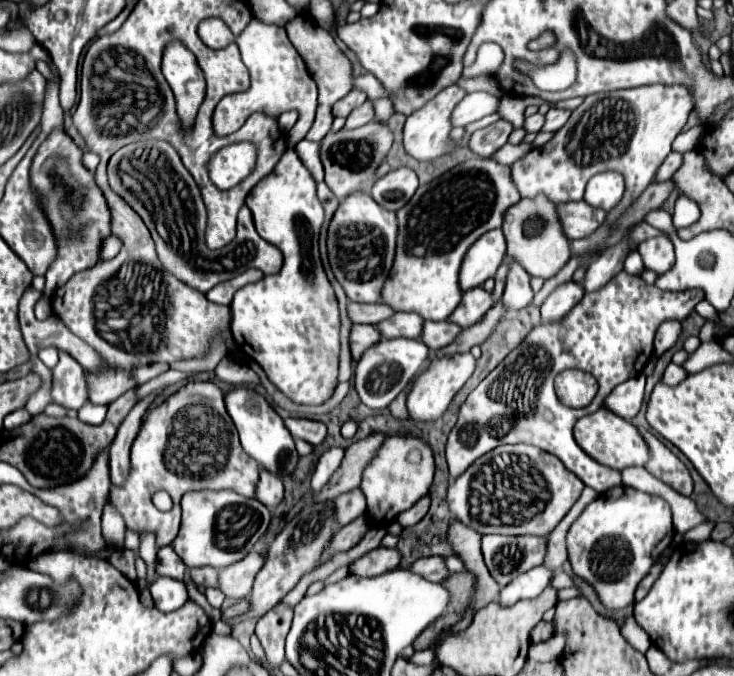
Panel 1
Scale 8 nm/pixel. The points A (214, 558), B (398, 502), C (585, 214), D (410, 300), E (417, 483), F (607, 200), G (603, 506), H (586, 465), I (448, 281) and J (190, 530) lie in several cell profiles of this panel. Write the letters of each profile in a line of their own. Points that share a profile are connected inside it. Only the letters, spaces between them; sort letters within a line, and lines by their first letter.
A J
B E
C
D I
F
G
H

